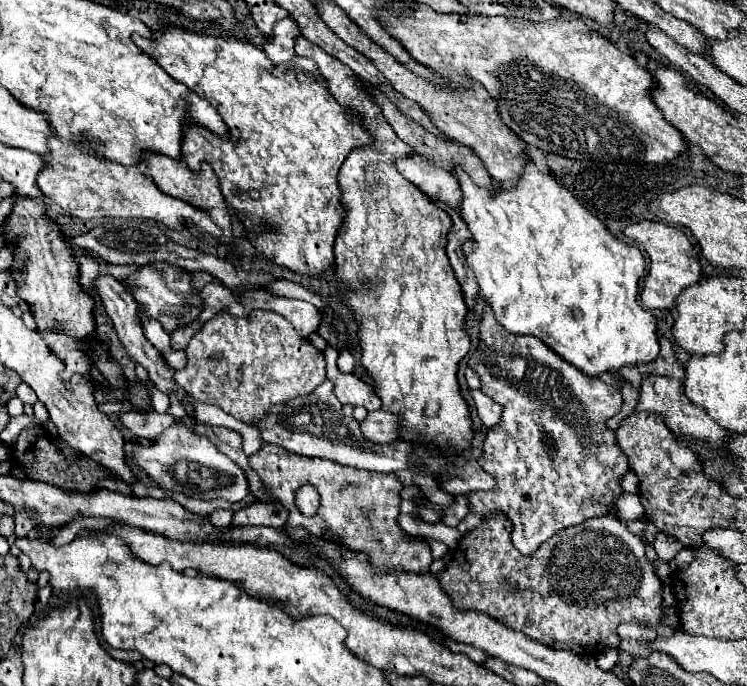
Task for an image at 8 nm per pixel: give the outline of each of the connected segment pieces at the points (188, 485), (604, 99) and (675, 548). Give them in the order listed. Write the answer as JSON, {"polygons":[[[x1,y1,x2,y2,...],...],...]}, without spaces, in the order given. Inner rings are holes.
{"polygons":[[[182,422,172,424,150,446,136,446,132,450,132,458,160,488,182,492,188,498,224,498,228,502,240,502,248,494,244,470,222,454,206,436,192,432]],[[412,4,412,8,414,8,412,18,400,18,400,22,388,22,388,30,392,30,392,34,396,34,396,38,400,38,400,42,404,42,406,50,416,58,416,62,420,62,426,68,434,70,436,74,444,76,452,84,468,88,472,82,480,82,492,94,492,98,496,98,496,102,500,102,498,110,500,110,500,118,504,120,504,124,510,130,514,130,526,144,536,146,536,148,540,148,544,152,554,152,554,154,564,156,564,158,592,160,592,162,604,162,604,164,606,162,628,162,628,160,644,162,644,164,662,164,662,162,674,160,676,156,680,156,688,148,682,132,676,126,672,126,670,122,666,122,664,116,660,114,660,108,654,106,654,100,650,96,650,90,654,86,652,74,648,74,648,70,640,68,630,54,616,48,610,40,606,40,604,36,600,36,594,30,588,30,582,20,564,20,564,18,560,18,556,22,528,22,528,20,504,18,504,16,436,14,434,10,428,10,428,6,420,6,420,4]],[[658,534,656,536,656,542,654,542,654,548,656,548,658,558,669,562,684,546,672,536]]]}

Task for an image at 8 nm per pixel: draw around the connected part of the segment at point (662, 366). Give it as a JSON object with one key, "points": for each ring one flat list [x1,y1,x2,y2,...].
{"points":[[662,338,660,340,660,346,662,346,662,352,660,356,650,362,650,364,640,364,638,370,643,377,649,375,666,376,666,378,676,378,676,380,684,380,684,368,682,364,676,360,676,354,674,354,674,348,672,344]]}

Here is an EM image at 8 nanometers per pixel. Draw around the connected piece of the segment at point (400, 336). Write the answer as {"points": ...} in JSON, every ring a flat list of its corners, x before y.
{"points":[[302,34,298,36,298,56,310,58,320,66,320,72,328,82,328,90,338,98,340,104,360,110,362,124,374,136,374,146,364,148,364,156,350,156,338,170,338,184,342,192,340,202,344,204,346,218,334,244,336,278,346,288,342,300,356,312,356,320,360,324,358,334,362,364,374,378,374,392,380,396,384,410,400,414,402,440,440,442,440,450,452,450,452,446,468,448,472,440,472,420,456,380,458,362,470,350,470,340,464,330,468,306,464,306,462,288,446,256,452,220,442,208,432,204,420,188,404,180,404,176,398,172,394,164,396,158,408,158,414,154,414,150,396,136,392,126,382,116,380,106,364,88,362,78,340,60,326,54,320,46,308,42]]}

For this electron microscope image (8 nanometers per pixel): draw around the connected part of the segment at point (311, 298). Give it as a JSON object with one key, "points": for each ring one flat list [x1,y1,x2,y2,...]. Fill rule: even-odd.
{"points":[[278,280,276,284,272,284,272,294,278,294,278,296,292,296,292,298,302,298,310,304,314,304,318,310,324,310,324,302,320,296,308,292,306,288,302,288,300,284,294,284,294,282,288,282,288,280]]}

